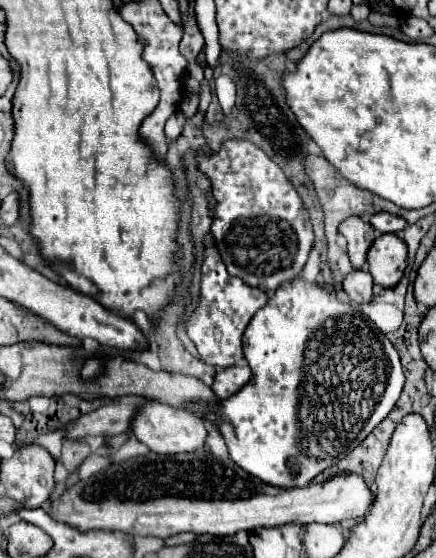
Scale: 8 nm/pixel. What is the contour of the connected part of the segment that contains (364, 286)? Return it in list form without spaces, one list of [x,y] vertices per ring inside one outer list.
[[[365,269],[351,271],[343,279],[343,291],[353,303],[369,303],[373,299],[373,277]]]

